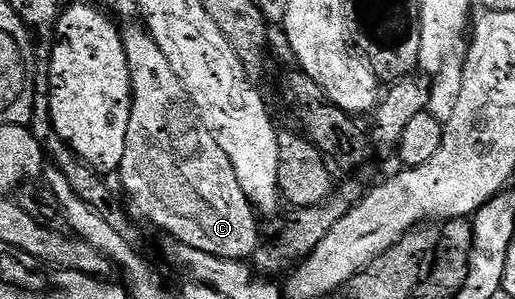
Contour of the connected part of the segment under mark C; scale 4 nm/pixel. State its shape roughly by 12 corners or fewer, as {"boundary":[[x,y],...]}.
{"boundary":[[145,26],[121,190],[169,238],[249,260],[259,216]]}

